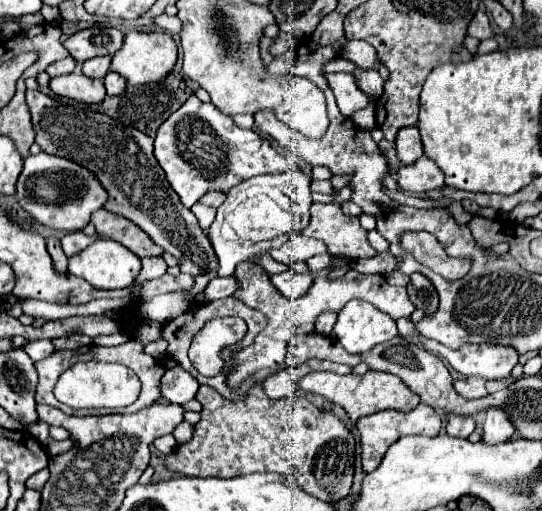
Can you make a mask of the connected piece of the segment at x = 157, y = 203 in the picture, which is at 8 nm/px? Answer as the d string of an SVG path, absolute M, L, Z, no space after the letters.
M27 89L25 99L33 119L35 143L49 155L67 157L91 169L109 191L109 201L105 203L107 211L123 215L139 225L159 247L179 259L181 273L201 275L217 269L217 257L209 237L199 227L191 209L181 205L181 199L169 189L169 181L165 181L165 173L153 155L151 137L89 107L87 111L63 103L59 107L57 99L37 89Z

